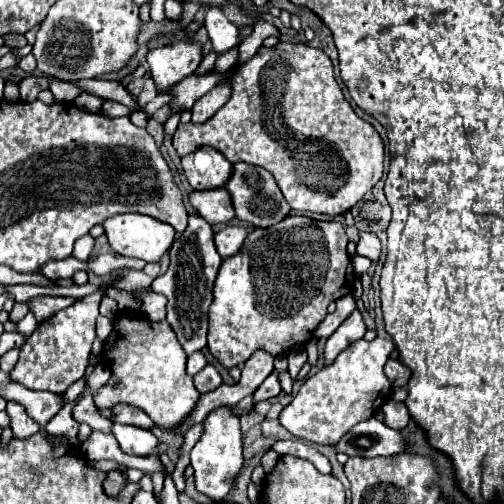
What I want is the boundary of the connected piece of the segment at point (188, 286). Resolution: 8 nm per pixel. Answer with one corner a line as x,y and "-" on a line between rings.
196,212
190,214
188,228
170,248
170,266
168,270
152,282
152,290
160,292
168,298
168,324
178,336
186,354
202,350
206,346
208,334
208,306
212,304
212,288
218,276
222,256
214,248
214,230
212,226
200,218

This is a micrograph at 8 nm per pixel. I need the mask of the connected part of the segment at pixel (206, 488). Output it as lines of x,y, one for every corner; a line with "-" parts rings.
222,406
216,408
216,412
210,412
204,420
204,432
198,440
198,446
190,452
190,464
194,468
196,488
198,492
210,496
212,500
220,502
232,488
236,474
240,472
244,464
242,456
242,430
240,430
240,416
234,414
234,406

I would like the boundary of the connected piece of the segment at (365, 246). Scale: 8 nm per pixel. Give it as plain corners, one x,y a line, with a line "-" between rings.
366,232
360,234
360,242
358,242
358,254
360,254
360,256
366,256
366,258
370,258
372,262
378,262
380,250
382,250
382,248
380,248
378,236
366,234

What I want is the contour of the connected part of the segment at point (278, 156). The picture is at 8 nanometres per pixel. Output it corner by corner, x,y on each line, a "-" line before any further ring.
278,42
278,44
272,46
272,48
262,46
248,62
244,62
244,64
240,64
240,66
234,66
234,68
228,70
228,72
214,72
214,70
210,70
210,72
206,72
206,74
192,74
192,76
186,76
186,78
180,80
178,84
170,86
170,90
166,90
166,92
172,96
172,100
170,100
170,114
188,112
200,96
208,94
210,90
214,90
216,86
220,86
220,84
224,84
224,82
232,86
232,88
230,88
232,94
230,94
228,102
226,102
206,124
192,124
192,122
188,122
188,124
178,126
176,134
172,137
172,144
178,156
186,156
186,154
194,152
198,146
212,146
212,148
216,148
218,152
222,152
222,154
228,158
228,162
232,162
232,164
236,164
236,162
248,162
248,164
262,166
262,168
266,168
266,170
274,176
274,180
276,180
276,184
280,186
280,190
282,190
286,202
290,204
290,208
292,208
292,210
300,210
300,212
302,212
302,210
308,210
308,212
318,212
318,214
344,214
344,212
348,212
348,210
380,180
382,168
384,168
384,142
382,142
382,138
378,136
378,132
374,130
374,126
372,126
370,122
362,120
362,118
352,110
352,106
348,104
348,100
346,100
344,94
342,94
342,88
340,88
340,86
336,84
336,80
334,80
334,72
332,72
332,62
330,62
330,58
328,58
326,52
322,52
320,48
312,48
312,46
308,46
308,44

